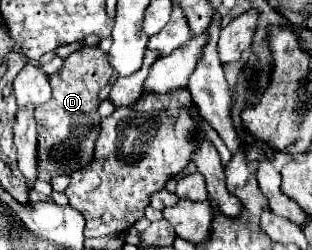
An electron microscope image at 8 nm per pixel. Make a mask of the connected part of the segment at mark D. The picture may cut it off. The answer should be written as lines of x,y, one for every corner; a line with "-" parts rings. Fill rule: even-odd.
84,46
72,52
58,74
50,76
52,98
46,104
36,106
38,122
38,180
52,182
56,176
70,176
72,172
88,166
94,156
94,142
100,132
98,92
110,82
114,70
108,62
108,54
98,46

